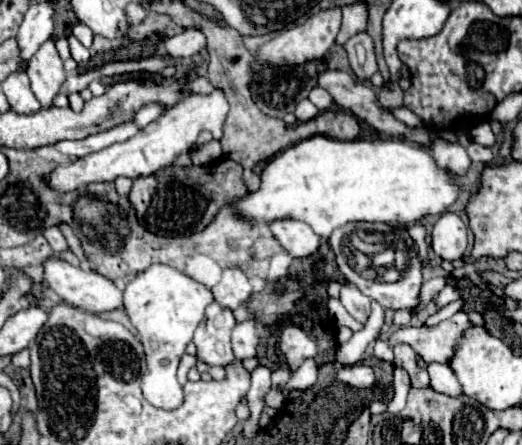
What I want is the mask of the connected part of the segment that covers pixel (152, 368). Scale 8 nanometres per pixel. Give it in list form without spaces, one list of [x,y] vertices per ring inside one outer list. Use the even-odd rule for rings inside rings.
[[[150,265],[128,283],[124,291],[124,309],[146,351],[148,367],[142,379],[142,393],[154,407],[176,409],[182,405],[184,393],[176,377],[178,363],[186,345],[192,341],[196,327],[204,319],[204,309],[212,301],[214,297],[208,287],[170,265]]]

